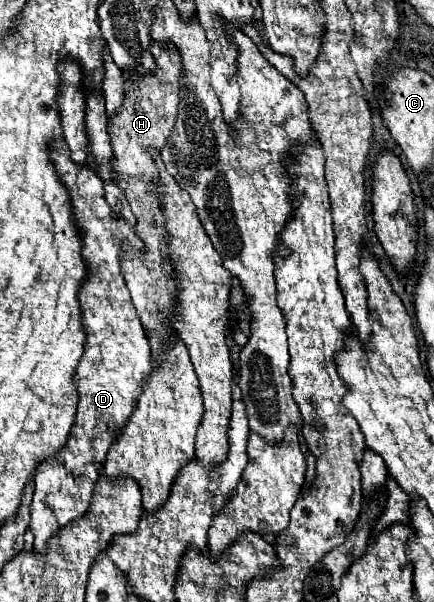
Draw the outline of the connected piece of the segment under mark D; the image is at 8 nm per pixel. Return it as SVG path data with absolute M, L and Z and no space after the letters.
M66 143L54 151L54 165L58 167L58 175L62 175L66 187L70 187L70 197L74 199L74 209L78 211L78 227L82 227L84 235L82 255L90 267L90 275L78 297L82 305L82 323L86 327L86 351L76 371L82 399L78 403L74 435L70 437L70 447L66 447L62 455L50 459L50 463L46 463L48 467L42 467L42 471L34 475L36 489L30 503L30 531L34 533L34 551L38 553L48 551L48 539L54 533L70 521L86 515L100 471L106 463L106 455L116 443L118 433L122 433L122 427L126 427L136 409L138 397L152 375L148 339L142 331L140 317L132 305L120 269L122 245L128 243L142 251L142 239L136 235L134 227L114 219L108 203L104 201L102 179L90 167L76 165L70 159Z

